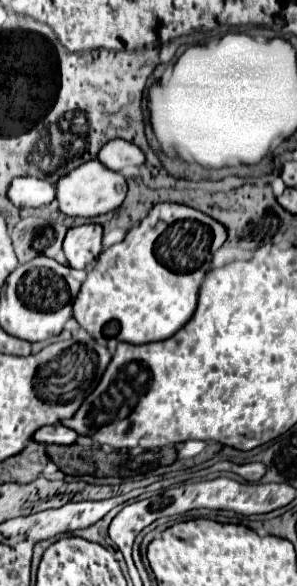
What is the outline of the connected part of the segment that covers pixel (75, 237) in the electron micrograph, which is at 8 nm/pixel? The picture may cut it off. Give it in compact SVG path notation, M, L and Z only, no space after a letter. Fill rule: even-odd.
M85 224L77 228L69 228L63 250L69 260L71 268L85 268L87 264L95 262L103 250L101 244L103 228L99 224Z

